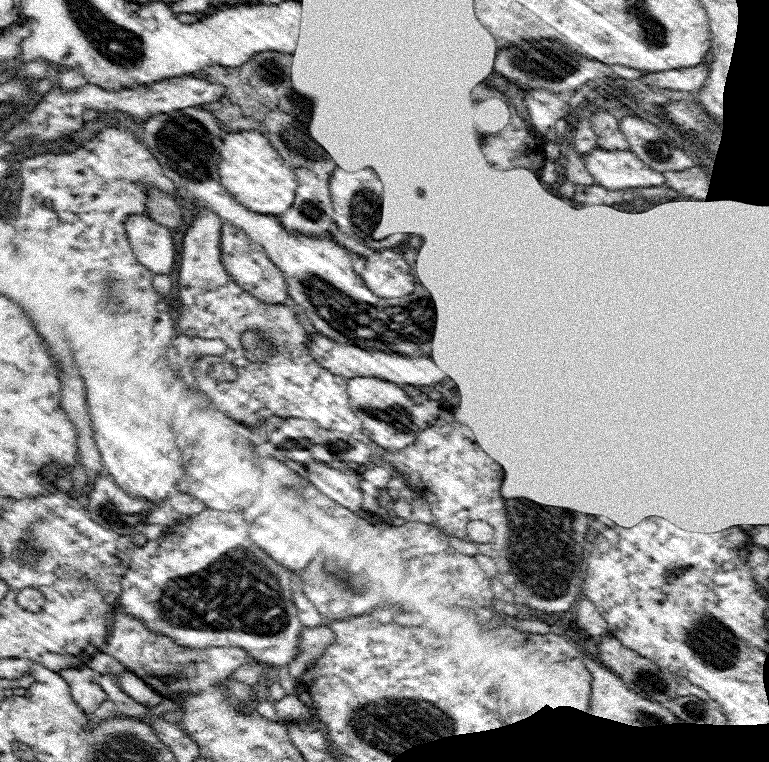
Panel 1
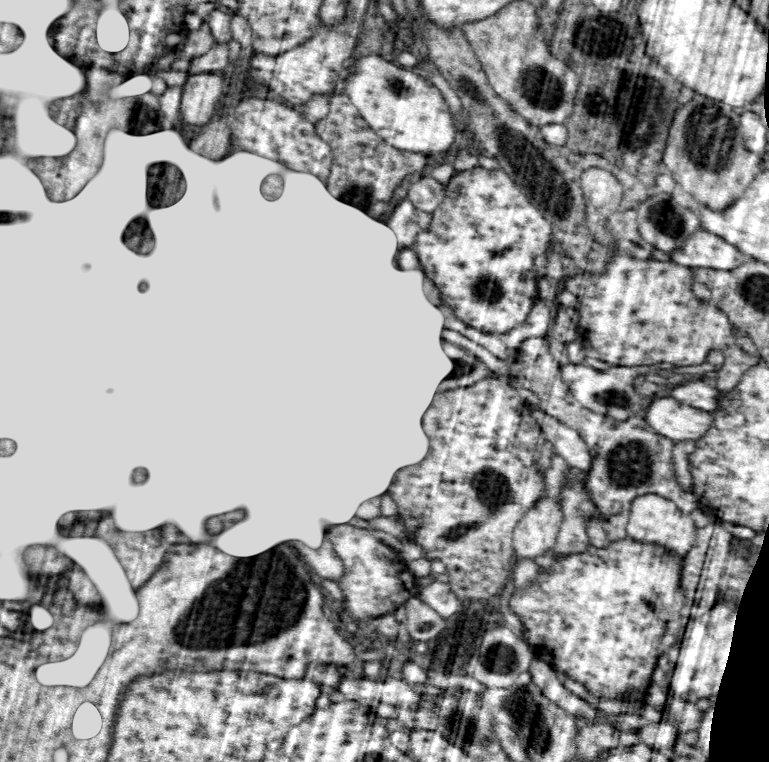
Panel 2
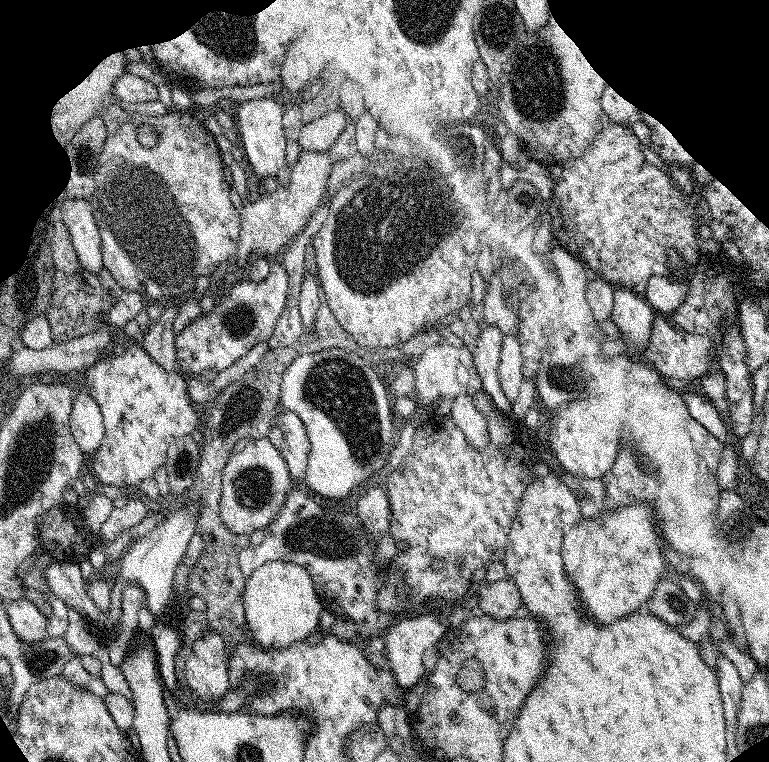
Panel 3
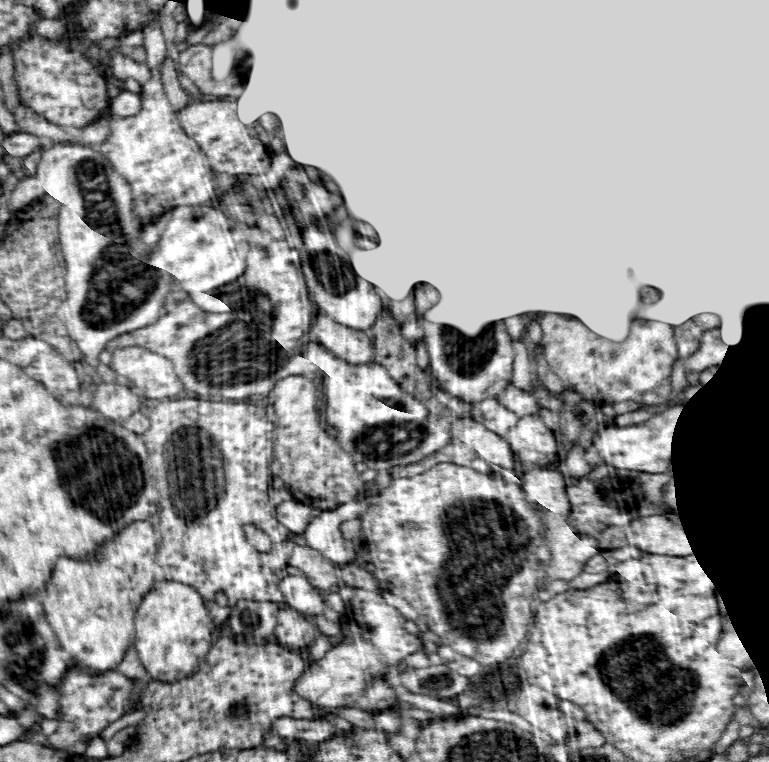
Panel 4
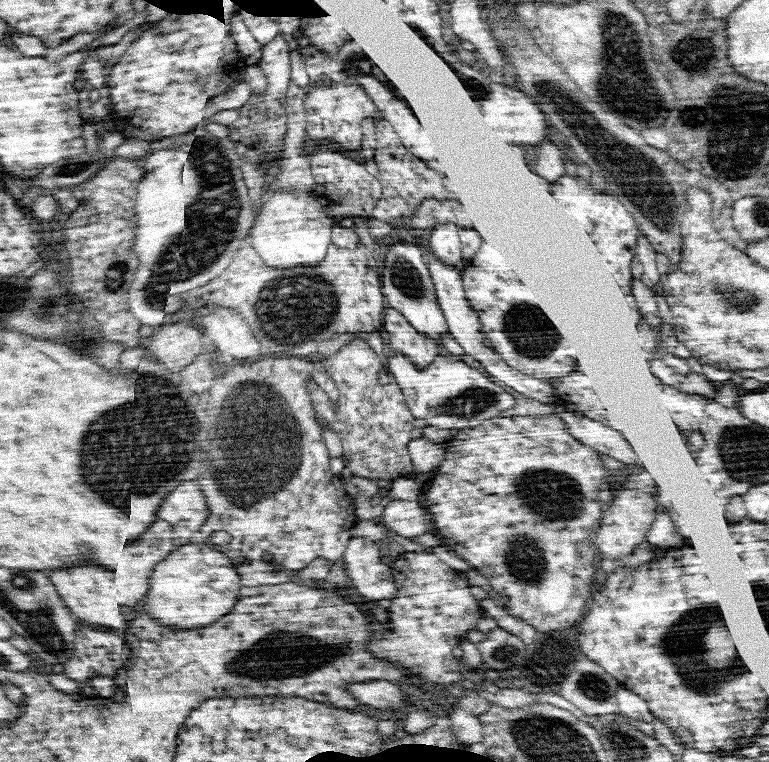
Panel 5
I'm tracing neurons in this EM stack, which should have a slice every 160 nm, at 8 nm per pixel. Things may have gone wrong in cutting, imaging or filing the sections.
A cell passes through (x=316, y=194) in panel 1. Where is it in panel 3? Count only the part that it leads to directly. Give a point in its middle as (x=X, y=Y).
(x=329, y=544)

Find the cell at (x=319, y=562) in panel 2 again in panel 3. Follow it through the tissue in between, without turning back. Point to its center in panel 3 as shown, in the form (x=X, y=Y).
(x=509, y=375)

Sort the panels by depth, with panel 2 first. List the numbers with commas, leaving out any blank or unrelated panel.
2, 5, 4, 3, 1

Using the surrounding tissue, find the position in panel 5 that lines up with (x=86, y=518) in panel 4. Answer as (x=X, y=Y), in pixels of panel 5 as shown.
(x=117, y=506)

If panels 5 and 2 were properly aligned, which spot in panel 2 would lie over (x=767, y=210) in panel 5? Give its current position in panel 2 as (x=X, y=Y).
(x=675, y=204)

